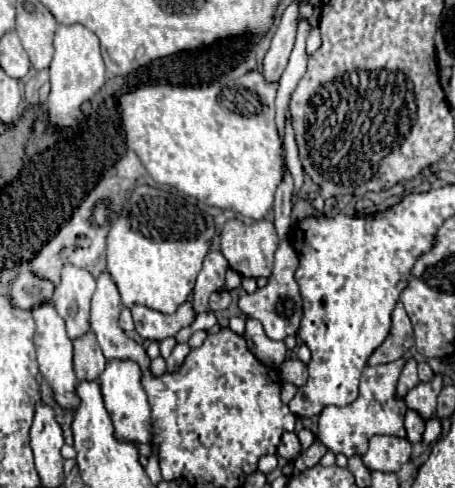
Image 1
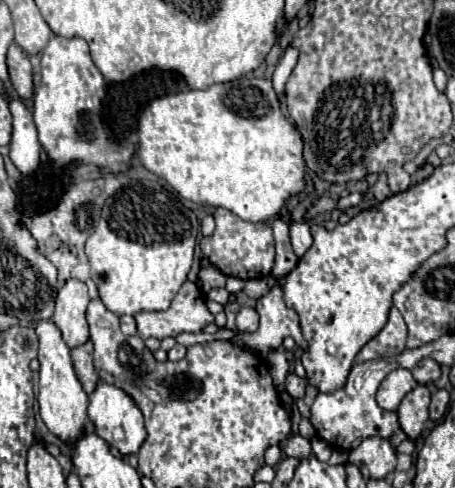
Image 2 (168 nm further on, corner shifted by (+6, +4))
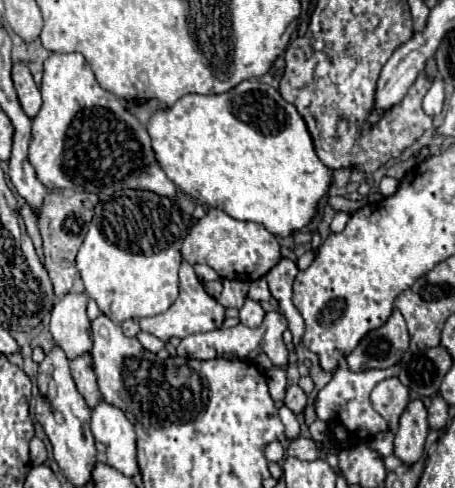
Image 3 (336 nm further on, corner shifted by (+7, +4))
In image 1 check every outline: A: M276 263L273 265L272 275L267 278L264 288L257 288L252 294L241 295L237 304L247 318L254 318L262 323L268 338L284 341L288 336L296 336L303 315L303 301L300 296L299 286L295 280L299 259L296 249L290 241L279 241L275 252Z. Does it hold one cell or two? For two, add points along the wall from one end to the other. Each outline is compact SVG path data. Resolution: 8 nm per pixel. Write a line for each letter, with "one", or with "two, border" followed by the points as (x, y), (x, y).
A: one

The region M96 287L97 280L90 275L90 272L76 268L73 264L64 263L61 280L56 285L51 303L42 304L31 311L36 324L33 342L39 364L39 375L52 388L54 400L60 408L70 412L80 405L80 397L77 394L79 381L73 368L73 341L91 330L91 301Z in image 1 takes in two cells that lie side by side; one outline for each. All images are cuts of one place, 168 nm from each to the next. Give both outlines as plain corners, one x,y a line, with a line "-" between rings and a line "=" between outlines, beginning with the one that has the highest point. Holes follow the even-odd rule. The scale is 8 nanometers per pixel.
63,264
61,280
56,285
51,303
65,320
67,336
73,341
91,330
91,301
96,287
97,280
86,269
=
53,303
42,304
31,311
31,314
36,324
33,342
39,364
39,375
52,388
54,400
60,408
73,412
80,405
80,397
77,394
79,381
73,368
73,340
67,336
65,320
56,312

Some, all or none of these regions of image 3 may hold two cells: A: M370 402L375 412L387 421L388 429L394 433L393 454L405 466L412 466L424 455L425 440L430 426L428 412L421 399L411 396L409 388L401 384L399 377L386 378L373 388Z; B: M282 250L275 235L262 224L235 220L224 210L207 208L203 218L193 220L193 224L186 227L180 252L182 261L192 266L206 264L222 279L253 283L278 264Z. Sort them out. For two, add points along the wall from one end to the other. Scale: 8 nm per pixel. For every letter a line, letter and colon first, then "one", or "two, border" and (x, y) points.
A: two, border (411, 397), (402, 411), (395, 433)
B: one

